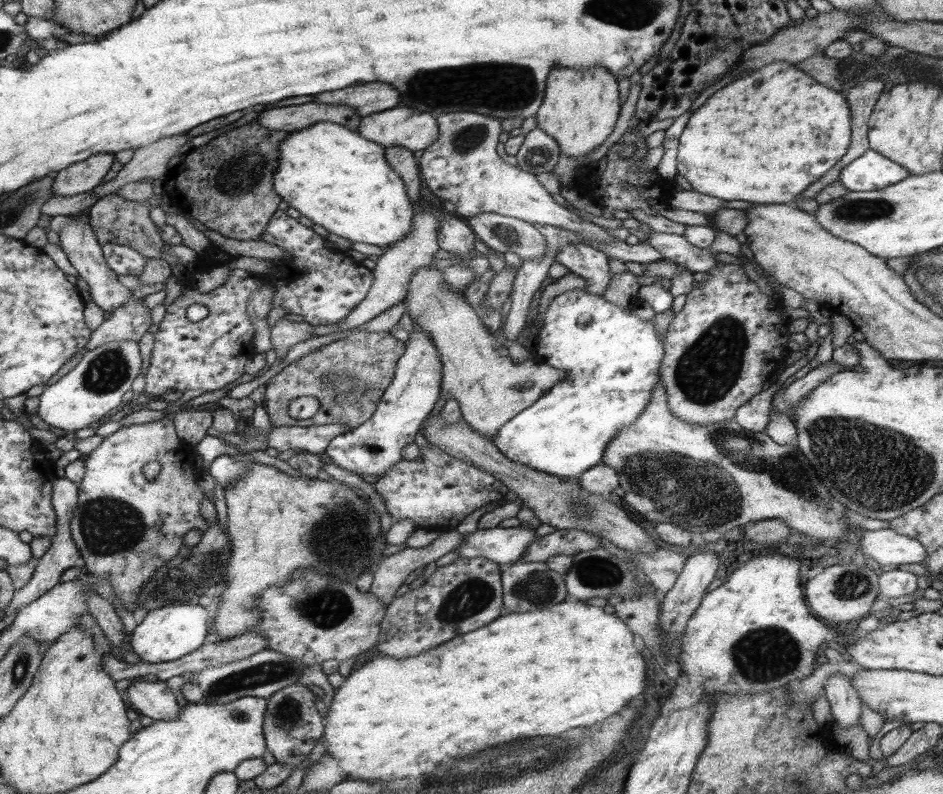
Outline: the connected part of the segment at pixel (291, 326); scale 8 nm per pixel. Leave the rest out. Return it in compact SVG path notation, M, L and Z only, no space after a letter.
M283 318L277 320L275 324L271 324L269 340L271 340L271 348L277 354L277 360L281 356L285 358L289 346L293 346L293 344L297 344L301 340L307 340L311 328L313 326L307 324L307 322L289 322L289 320L283 320Z

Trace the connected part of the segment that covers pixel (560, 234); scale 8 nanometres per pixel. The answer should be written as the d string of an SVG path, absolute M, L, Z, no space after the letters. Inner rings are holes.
M533 224L533 226L535 226L535 228L545 236L545 240L547 240L547 256L545 256L541 262L523 262L523 266L519 266L519 270L515 272L515 278L513 278L513 294L511 294L511 310L507 312L505 324L501 326L503 338L505 338L505 340L511 340L511 342L515 342L517 336L521 334L521 330L523 330L523 326L525 326L527 310L529 310L531 304L535 304L537 294L539 294L539 286L541 286L541 282L545 280L549 266L555 262L557 252L559 252L565 244L569 244L569 242L585 242L581 236L577 236L577 234L573 234L573 232L567 232L567 230L563 230L563 228L551 228L551 226L545 226L545 224Z

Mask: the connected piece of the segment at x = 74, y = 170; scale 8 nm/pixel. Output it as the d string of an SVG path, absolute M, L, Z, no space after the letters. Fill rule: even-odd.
M99 152L97 156L91 156L89 160L83 160L81 164L73 164L71 168L65 168L55 174L53 180L53 192L61 196L77 196L93 190L95 186L103 184L105 174L115 162L113 152Z

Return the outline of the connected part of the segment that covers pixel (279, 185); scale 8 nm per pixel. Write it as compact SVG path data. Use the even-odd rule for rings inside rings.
M315 124L313 128L289 134L289 140L281 144L281 168L277 168L273 178L275 192L289 204L289 208L295 208L301 216L313 220L315 226L323 226L329 234L337 234L351 244L363 242L391 248L413 232L417 204L411 200L403 178L393 170L393 166L389 166L385 148L341 124Z

